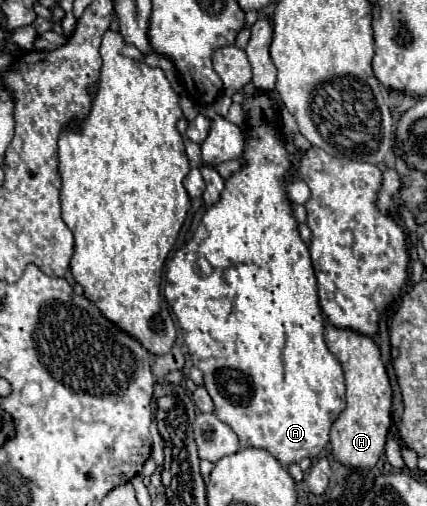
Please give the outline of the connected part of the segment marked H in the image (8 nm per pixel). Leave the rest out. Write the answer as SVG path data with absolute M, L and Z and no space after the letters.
M331 325L325 327L325 343L327 349L339 359L347 385L347 407L331 427L333 457L345 467L373 469L385 449L387 431L391 425L391 385L379 347L371 337L347 329L335 329Z

